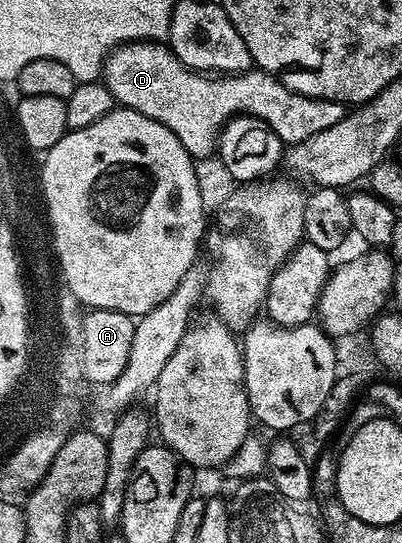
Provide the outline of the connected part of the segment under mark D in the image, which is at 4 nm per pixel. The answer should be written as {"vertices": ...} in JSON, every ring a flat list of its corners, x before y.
{"vertices":[[163,41,116,47,103,62,101,82,113,93,118,106,145,113,145,117,168,127,196,161,216,154,223,127,237,115,252,115,265,121,285,145,290,145,337,125,349,113,346,103,298,95,281,85,279,79,258,69,222,77,193,71]]}

